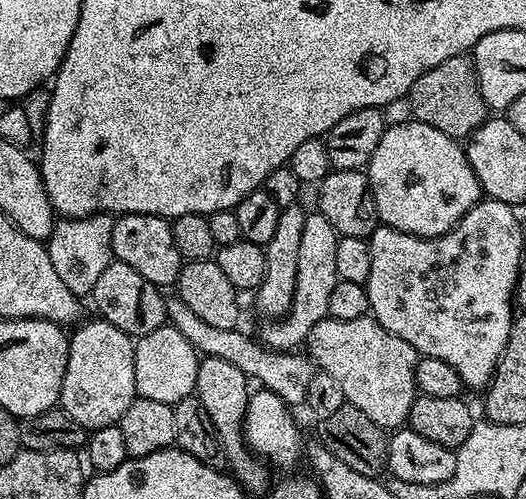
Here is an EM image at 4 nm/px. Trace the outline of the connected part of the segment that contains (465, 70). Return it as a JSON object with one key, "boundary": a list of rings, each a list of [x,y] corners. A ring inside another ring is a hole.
{"boundary":[[[467,54],[450,57],[442,65],[434,65],[434,69],[422,73],[408,90],[406,99],[412,102],[411,118],[415,122],[434,125],[434,129],[457,141],[467,140],[490,115],[478,85],[476,64]]]}

